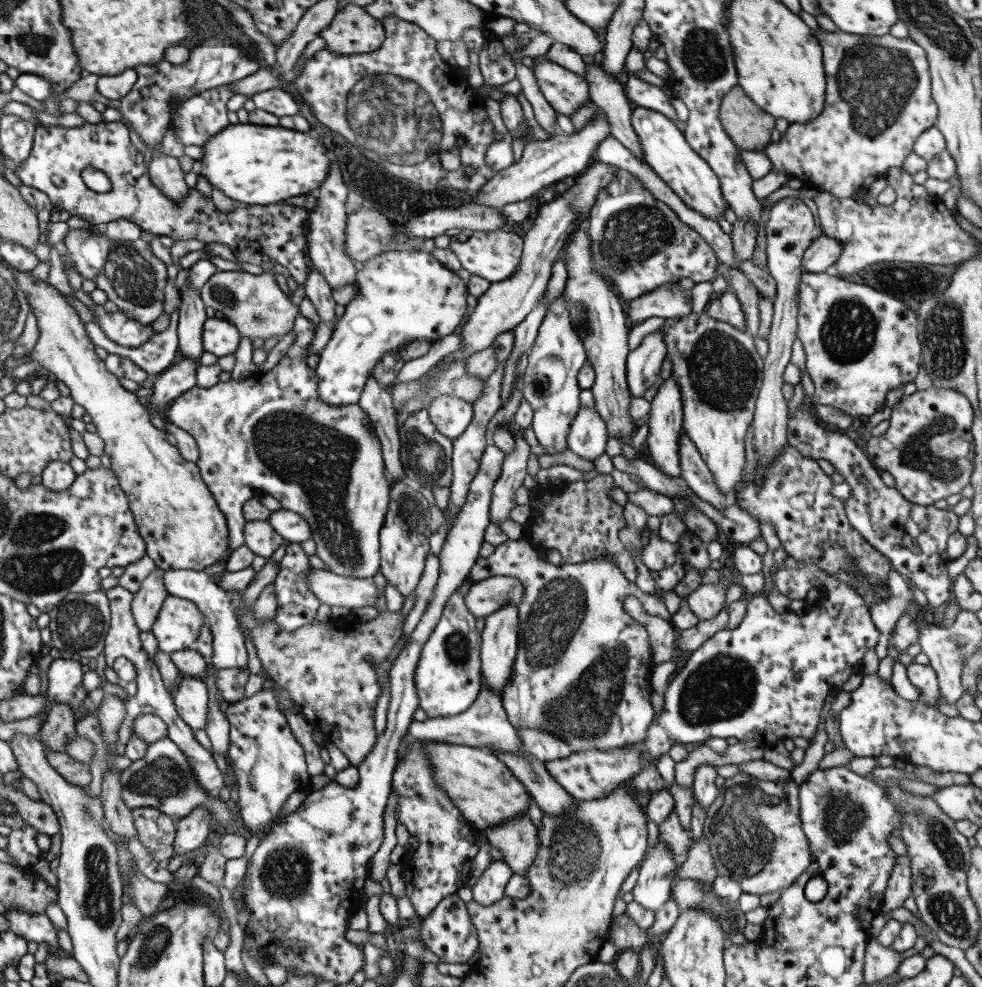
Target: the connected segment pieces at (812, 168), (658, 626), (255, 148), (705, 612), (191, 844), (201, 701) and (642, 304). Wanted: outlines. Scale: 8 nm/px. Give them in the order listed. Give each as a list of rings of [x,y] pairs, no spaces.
[[[820,27],[813,30],[813,34],[816,36],[822,50],[825,78],[823,111],[821,111],[819,117],[815,117],[815,119],[807,121],[807,123],[789,124],[786,132],[783,135],[781,134],[779,141],[775,143],[769,142],[769,144],[761,149],[761,152],[771,161],[771,171],[786,174],[789,178],[797,178],[797,180],[801,180],[803,184],[817,187],[820,191],[827,192],[837,199],[849,198],[860,192],[863,180],[865,180],[869,174],[875,174],[875,176],[877,176],[877,174],[885,174],[888,168],[901,167],[901,162],[912,152],[913,144],[919,137],[919,134],[922,134],[925,130],[934,126],[938,111],[935,102],[933,102],[930,96],[928,62],[923,48],[917,46],[917,44],[908,37],[895,38],[889,35],[889,33],[883,36],[873,36],[844,33],[841,31],[829,32]]]
[[[627,600],[627,604],[623,606],[624,610],[639,625],[643,625],[643,628],[647,632],[651,665],[674,660],[676,655],[674,642],[678,631],[671,622],[663,620],[659,616],[645,614],[643,608],[641,608],[641,604],[635,602],[635,600]]]
[[[229,124],[219,134],[211,136],[211,140],[207,140],[201,148],[203,156],[198,160],[198,174],[204,176],[212,188],[220,190],[227,198],[243,205],[281,203],[286,198],[315,192],[329,172],[329,160],[327,160],[329,152],[323,146],[321,138],[279,126]]]
[[[721,567],[718,570],[717,584],[703,584],[695,591],[689,593],[685,599],[689,611],[691,611],[699,621],[709,620],[725,608],[725,591],[733,582],[733,572],[731,568]]]
[[[197,805],[189,811],[189,814],[176,820],[172,856],[185,854],[185,852],[204,845],[211,835],[209,819],[210,812],[203,805]]]
[[[180,675],[176,683],[178,686],[173,701],[177,714],[192,731],[202,729],[209,702],[205,684],[201,679],[187,675]]]
[[[668,282],[624,303],[624,311],[627,322],[632,326],[650,316],[661,316],[666,319],[687,316],[690,306],[690,290],[683,291],[678,282]]]

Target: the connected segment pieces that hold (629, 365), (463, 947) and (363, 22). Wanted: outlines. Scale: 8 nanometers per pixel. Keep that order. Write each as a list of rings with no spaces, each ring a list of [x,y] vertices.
[[[662,332],[643,337],[635,350],[628,352],[625,362],[626,385],[631,398],[641,397],[644,390],[659,380],[659,368],[665,357]]]
[[[455,893],[442,898],[420,921],[418,929],[421,940],[441,962],[447,964],[463,964],[478,950],[476,928],[470,921],[469,913],[463,901]]]
[[[351,3],[337,10],[318,36],[325,40],[325,49],[340,55],[370,53],[386,37],[379,20],[369,16],[363,6]]]

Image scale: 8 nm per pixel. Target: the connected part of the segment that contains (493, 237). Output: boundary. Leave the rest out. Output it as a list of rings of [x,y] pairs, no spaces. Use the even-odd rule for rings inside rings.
[[[503,230],[473,231],[465,242],[452,239],[448,247],[457,256],[460,267],[469,274],[476,274],[487,282],[493,283],[511,276],[519,266],[520,252],[522,249],[522,238],[513,232]]]

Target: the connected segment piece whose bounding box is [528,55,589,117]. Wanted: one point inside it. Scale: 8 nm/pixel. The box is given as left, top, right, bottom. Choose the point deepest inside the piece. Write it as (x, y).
(565, 92)

